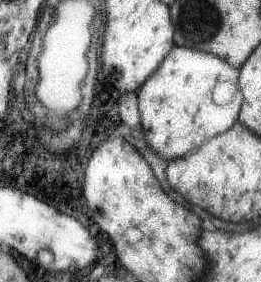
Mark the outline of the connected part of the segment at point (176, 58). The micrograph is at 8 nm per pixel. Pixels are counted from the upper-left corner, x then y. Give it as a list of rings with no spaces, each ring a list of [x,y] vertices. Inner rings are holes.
[[[175,45],[162,61],[161,67],[136,91],[144,139],[149,149],[153,149],[159,157],[170,162],[186,156],[187,153],[193,153],[206,141],[237,123],[245,100],[245,95],[239,87],[239,74],[240,69],[229,65],[226,58],[203,50]]]

